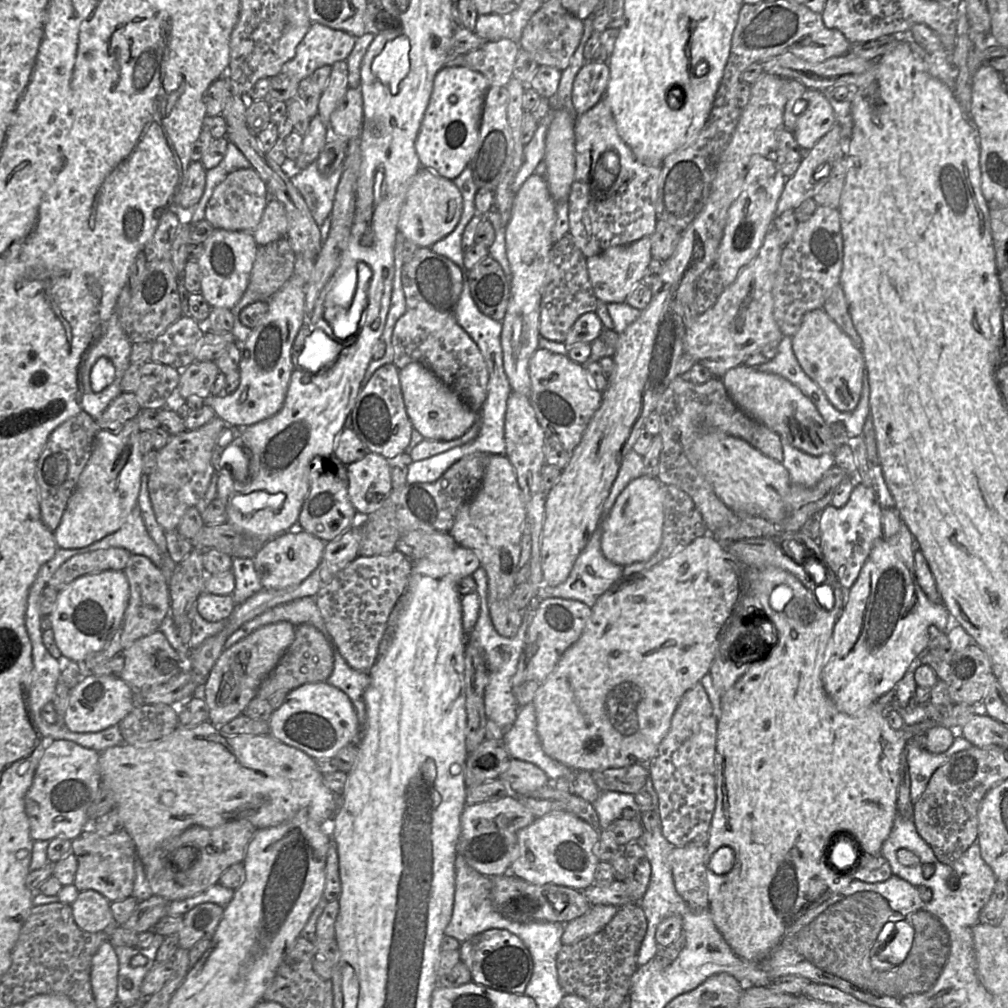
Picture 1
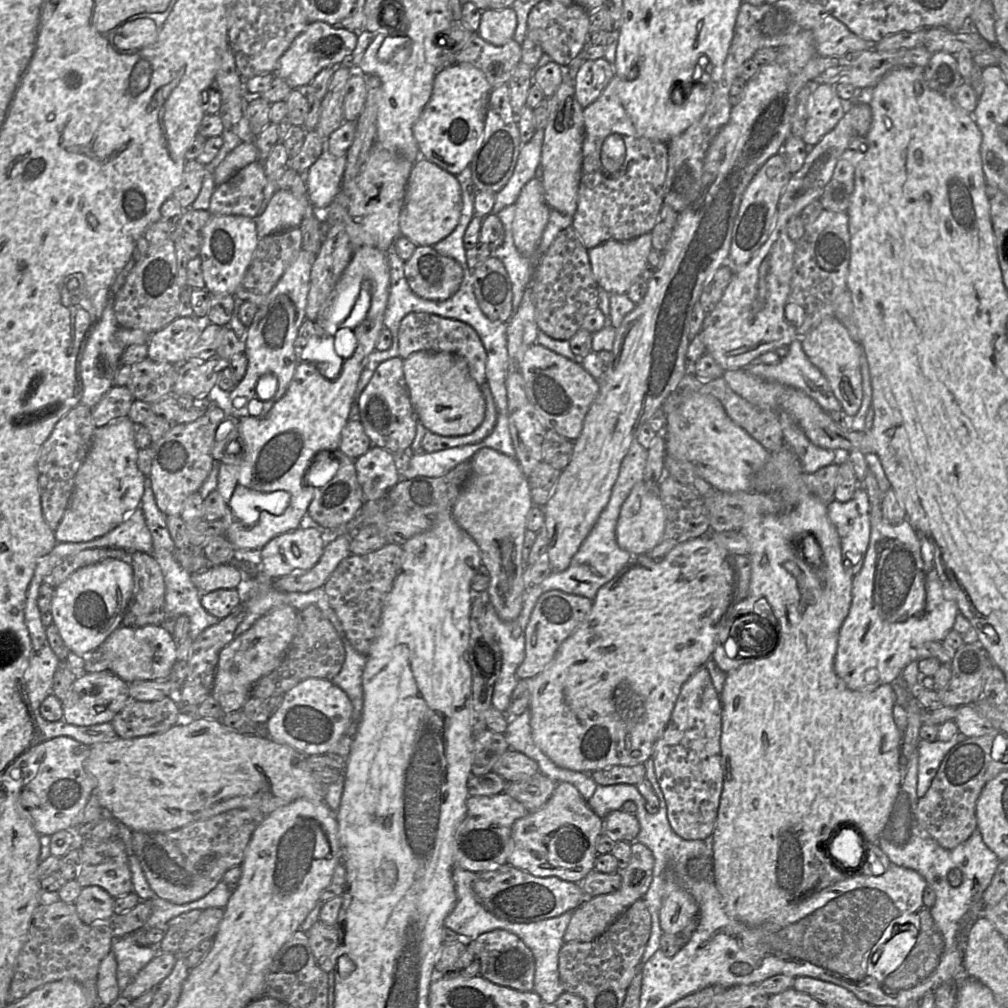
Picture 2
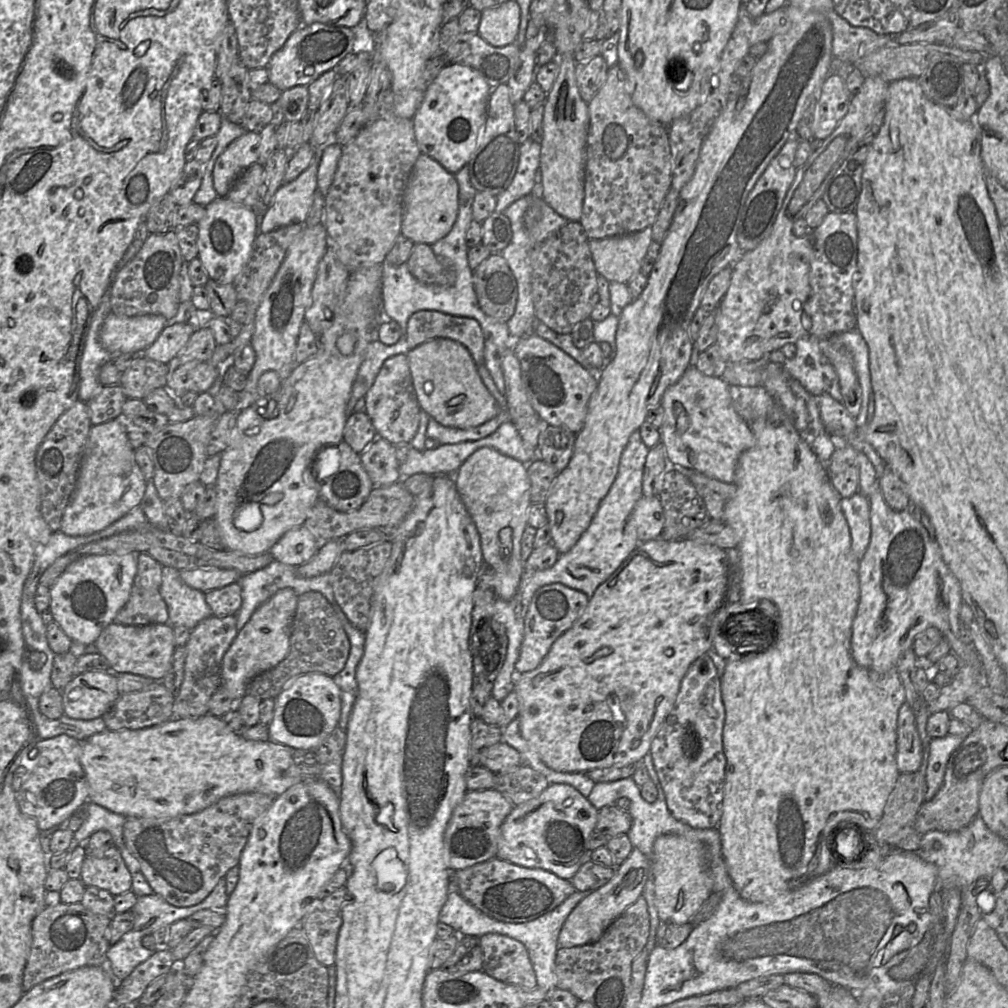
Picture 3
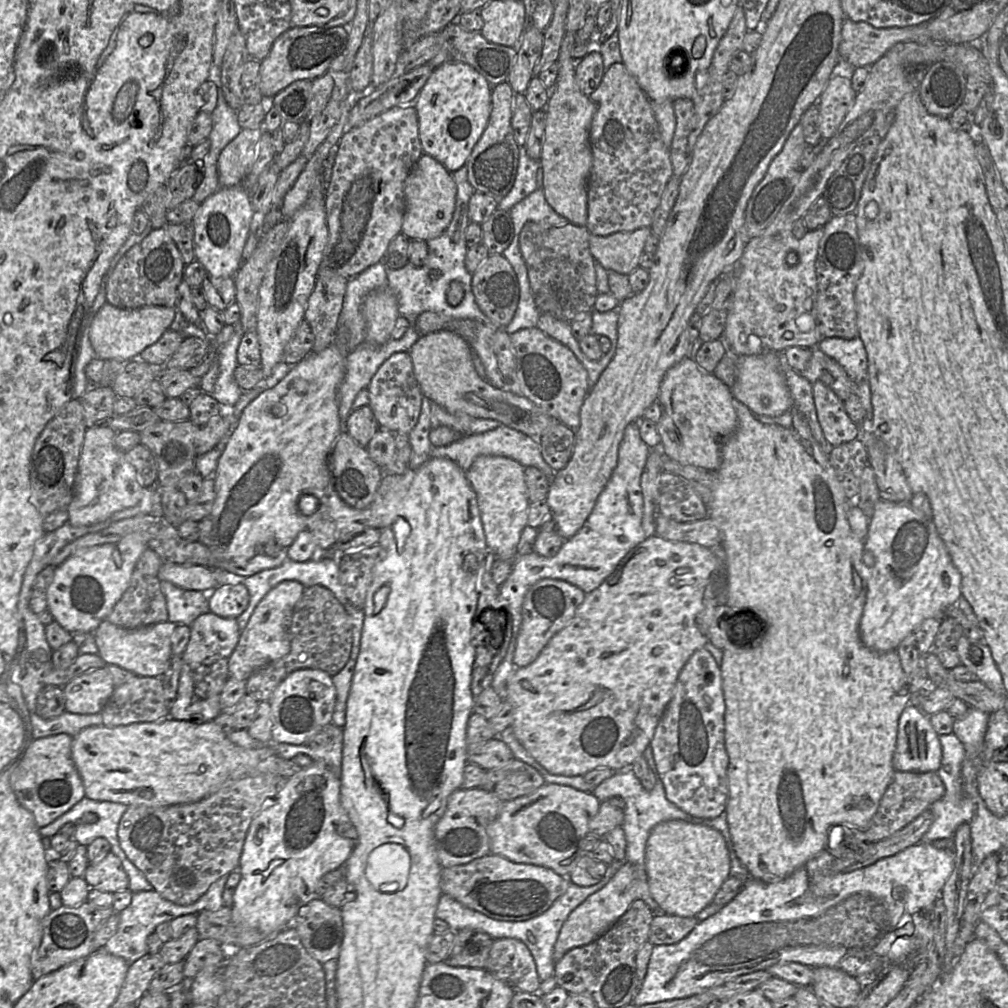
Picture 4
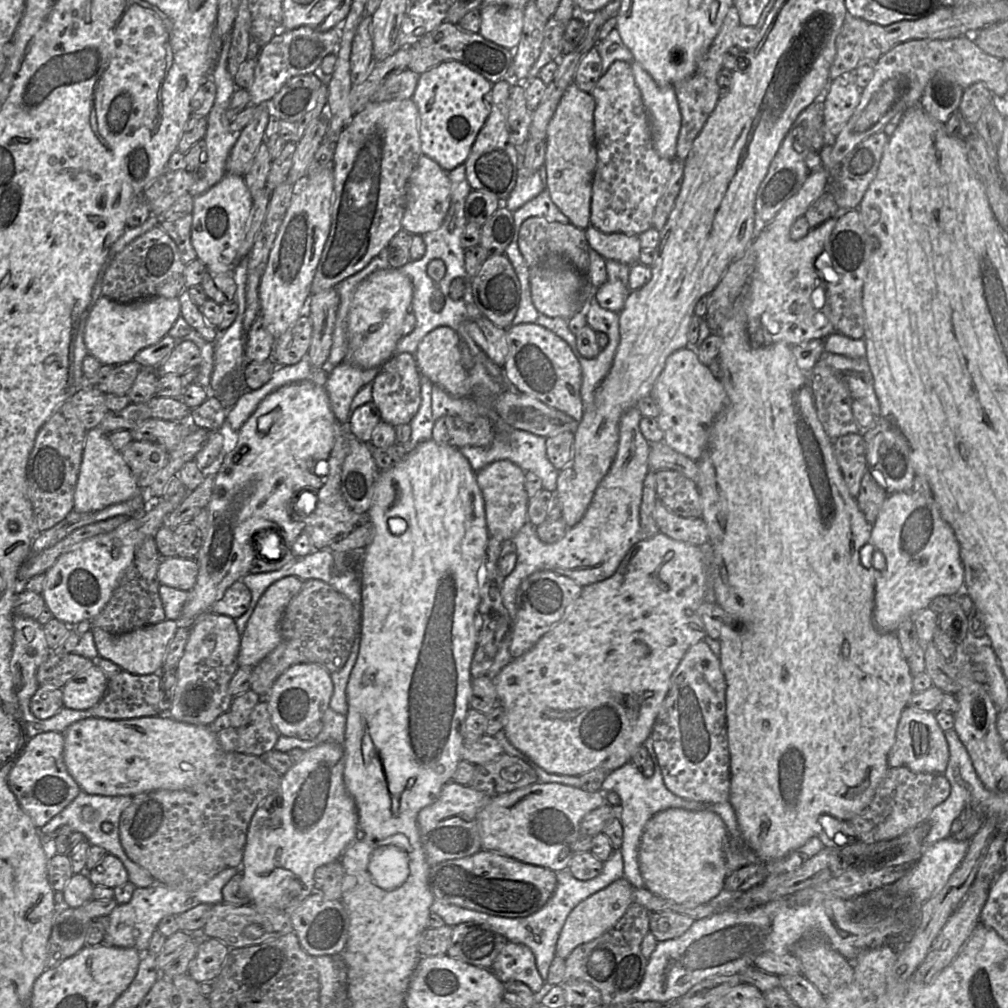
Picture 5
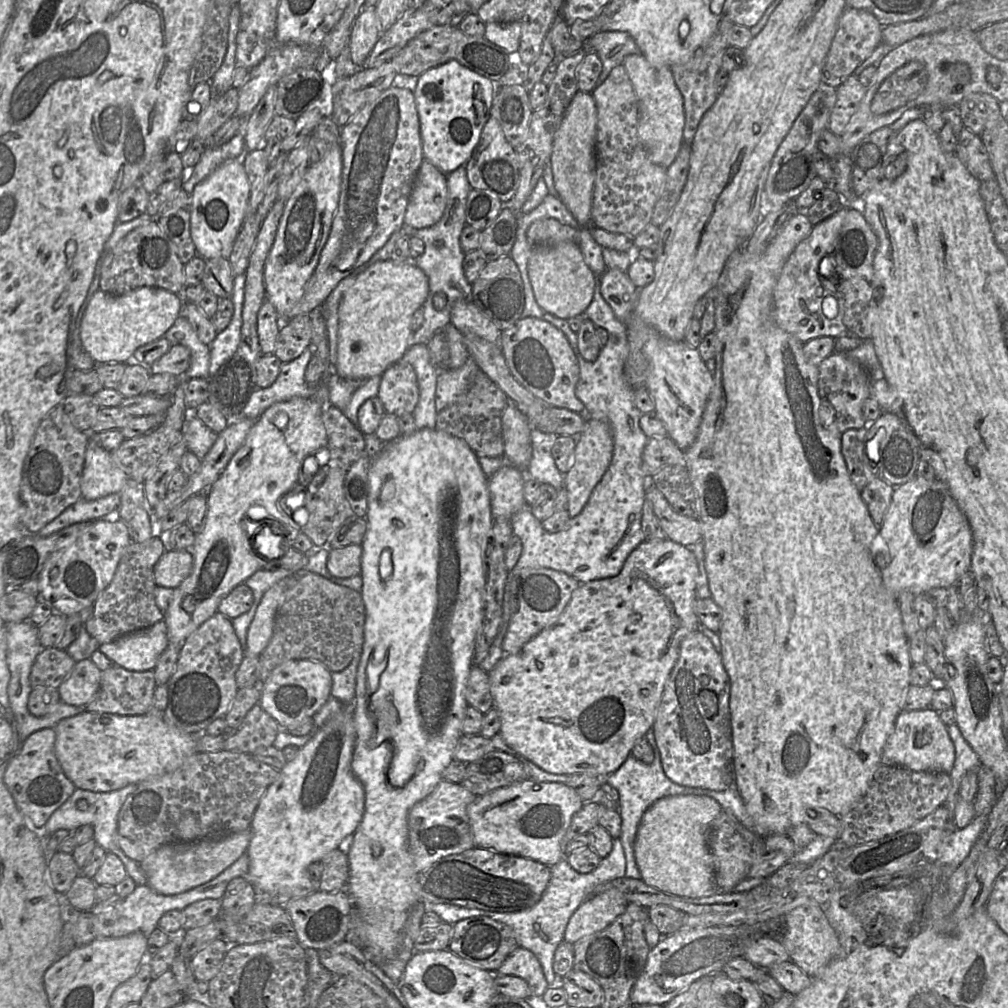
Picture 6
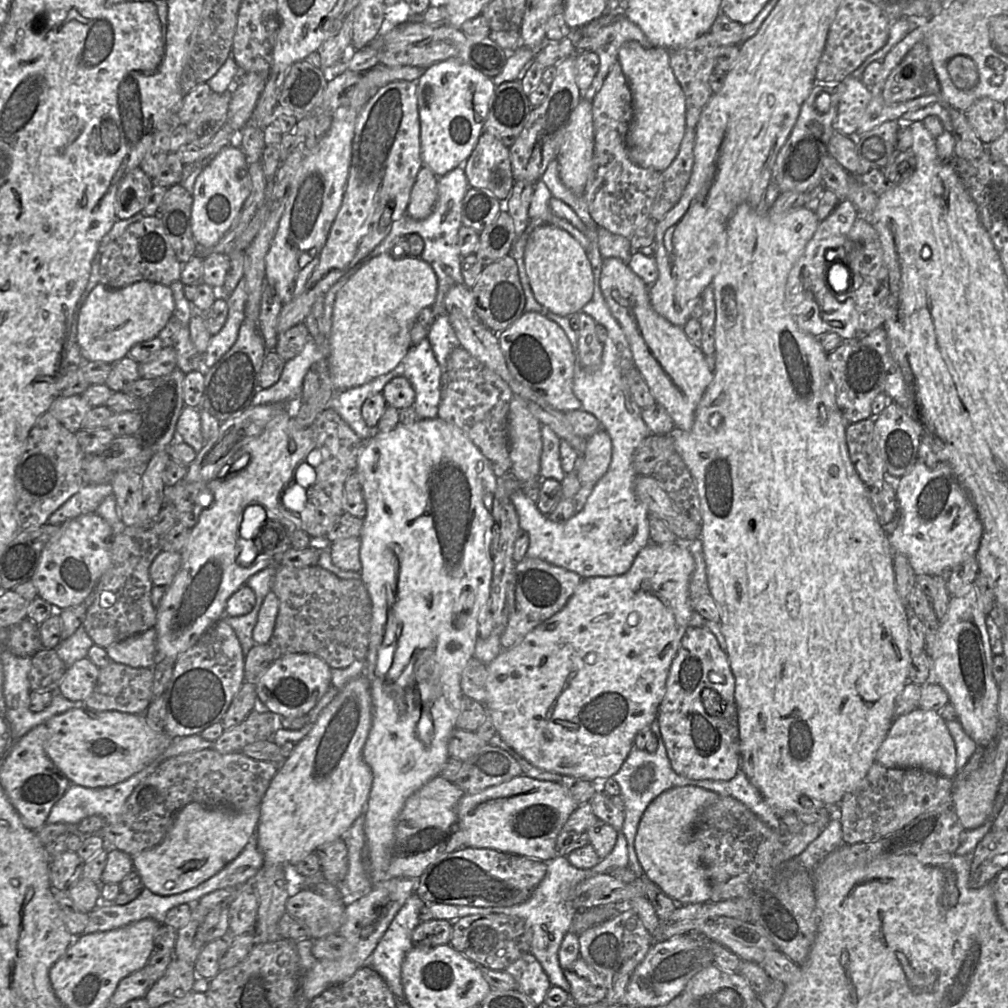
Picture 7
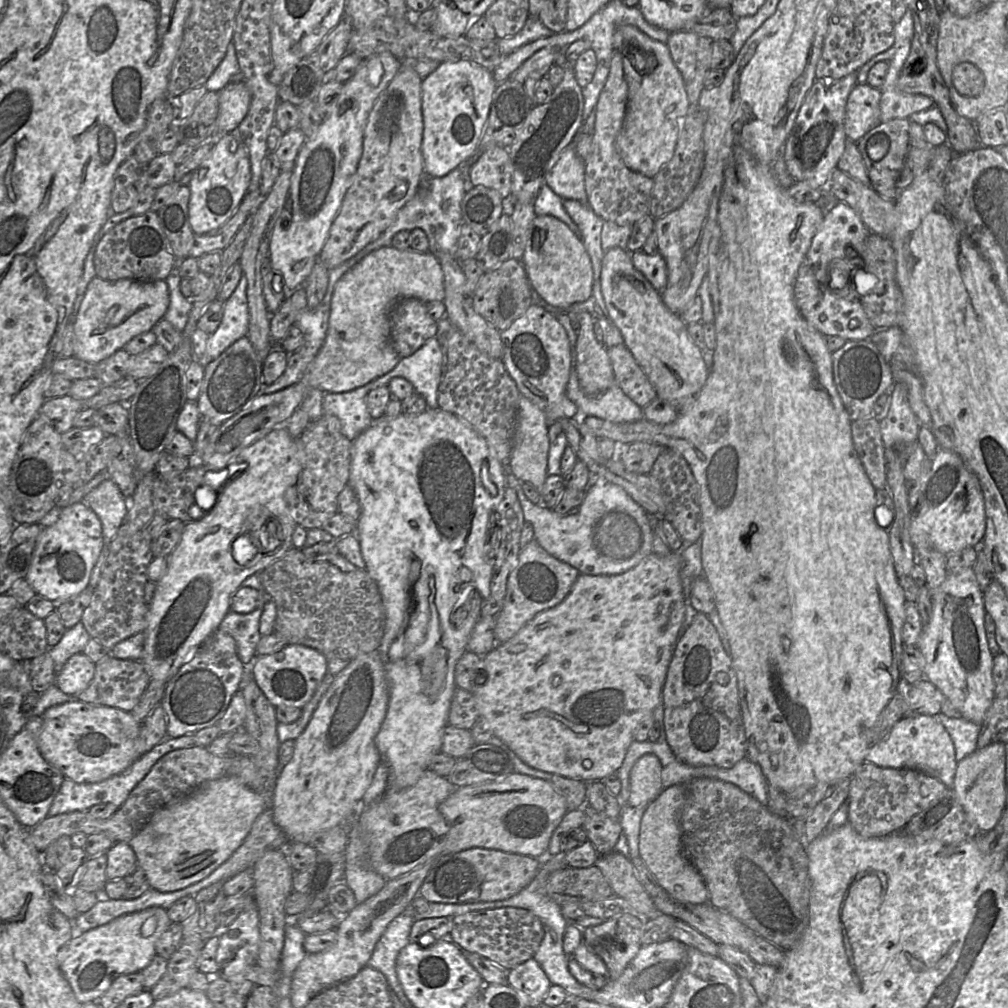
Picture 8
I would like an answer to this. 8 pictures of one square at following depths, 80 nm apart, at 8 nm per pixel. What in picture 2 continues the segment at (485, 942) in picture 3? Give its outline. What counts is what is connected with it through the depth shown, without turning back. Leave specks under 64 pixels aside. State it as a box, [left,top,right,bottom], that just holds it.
[467,929,535,992]

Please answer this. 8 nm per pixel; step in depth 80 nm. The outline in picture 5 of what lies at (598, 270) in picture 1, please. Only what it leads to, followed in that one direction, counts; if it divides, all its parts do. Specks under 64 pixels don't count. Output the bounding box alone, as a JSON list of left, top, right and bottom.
[585,226,641,265]

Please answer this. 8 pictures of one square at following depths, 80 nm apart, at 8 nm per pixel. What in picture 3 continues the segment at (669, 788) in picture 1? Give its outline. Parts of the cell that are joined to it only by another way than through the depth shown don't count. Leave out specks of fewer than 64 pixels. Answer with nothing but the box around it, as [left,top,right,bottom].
[650,655,726,829]

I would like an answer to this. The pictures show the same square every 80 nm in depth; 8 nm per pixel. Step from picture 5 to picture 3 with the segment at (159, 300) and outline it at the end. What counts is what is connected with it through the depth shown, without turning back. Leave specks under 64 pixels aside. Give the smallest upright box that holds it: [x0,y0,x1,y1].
[100,312,167,355]

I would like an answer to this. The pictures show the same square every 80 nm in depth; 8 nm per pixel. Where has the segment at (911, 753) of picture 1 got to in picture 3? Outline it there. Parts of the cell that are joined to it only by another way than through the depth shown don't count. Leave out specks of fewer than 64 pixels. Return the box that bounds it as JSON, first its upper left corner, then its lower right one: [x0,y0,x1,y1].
[925,735,964,801]

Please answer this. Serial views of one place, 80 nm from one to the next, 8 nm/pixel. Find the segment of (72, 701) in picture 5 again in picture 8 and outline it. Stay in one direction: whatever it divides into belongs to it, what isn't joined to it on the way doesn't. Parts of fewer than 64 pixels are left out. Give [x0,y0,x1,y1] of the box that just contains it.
[56,652,95,695]

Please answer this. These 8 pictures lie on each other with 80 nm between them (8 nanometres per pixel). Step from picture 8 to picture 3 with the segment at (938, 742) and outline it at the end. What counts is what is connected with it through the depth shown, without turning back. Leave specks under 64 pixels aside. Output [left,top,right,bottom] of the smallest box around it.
[896,703,925,773]

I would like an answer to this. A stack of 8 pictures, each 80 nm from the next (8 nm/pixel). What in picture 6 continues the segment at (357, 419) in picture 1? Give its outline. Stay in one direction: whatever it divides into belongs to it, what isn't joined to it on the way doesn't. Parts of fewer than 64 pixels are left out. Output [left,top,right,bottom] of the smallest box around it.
[377,359,419,417]

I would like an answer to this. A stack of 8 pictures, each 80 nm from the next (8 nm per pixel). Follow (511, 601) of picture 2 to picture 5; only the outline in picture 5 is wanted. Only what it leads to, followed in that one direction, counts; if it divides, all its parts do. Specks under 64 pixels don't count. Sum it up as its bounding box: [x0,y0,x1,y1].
[476,460,529,541]

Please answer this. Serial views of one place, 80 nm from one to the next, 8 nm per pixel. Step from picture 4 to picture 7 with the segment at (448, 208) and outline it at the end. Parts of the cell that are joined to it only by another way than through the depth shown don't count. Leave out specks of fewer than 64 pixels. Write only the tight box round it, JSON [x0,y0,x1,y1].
[407,166,438,220]

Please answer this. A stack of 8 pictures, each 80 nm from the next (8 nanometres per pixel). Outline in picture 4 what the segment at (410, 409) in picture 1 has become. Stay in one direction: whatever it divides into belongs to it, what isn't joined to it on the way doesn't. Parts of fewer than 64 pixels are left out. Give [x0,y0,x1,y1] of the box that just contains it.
[408,330,559,439]

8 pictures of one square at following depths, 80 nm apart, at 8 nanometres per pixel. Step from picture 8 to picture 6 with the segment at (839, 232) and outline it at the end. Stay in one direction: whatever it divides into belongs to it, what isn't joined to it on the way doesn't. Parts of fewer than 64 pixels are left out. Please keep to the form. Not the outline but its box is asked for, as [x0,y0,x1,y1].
[772,205,850,344]

